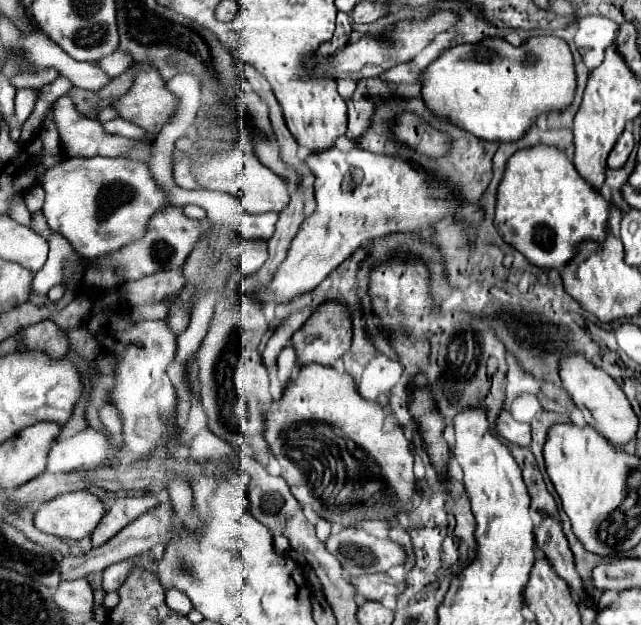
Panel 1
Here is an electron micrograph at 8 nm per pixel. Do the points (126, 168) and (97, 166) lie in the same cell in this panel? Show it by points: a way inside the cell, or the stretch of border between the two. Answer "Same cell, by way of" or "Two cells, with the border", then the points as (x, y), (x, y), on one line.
Same cell, by way of (112, 168)

